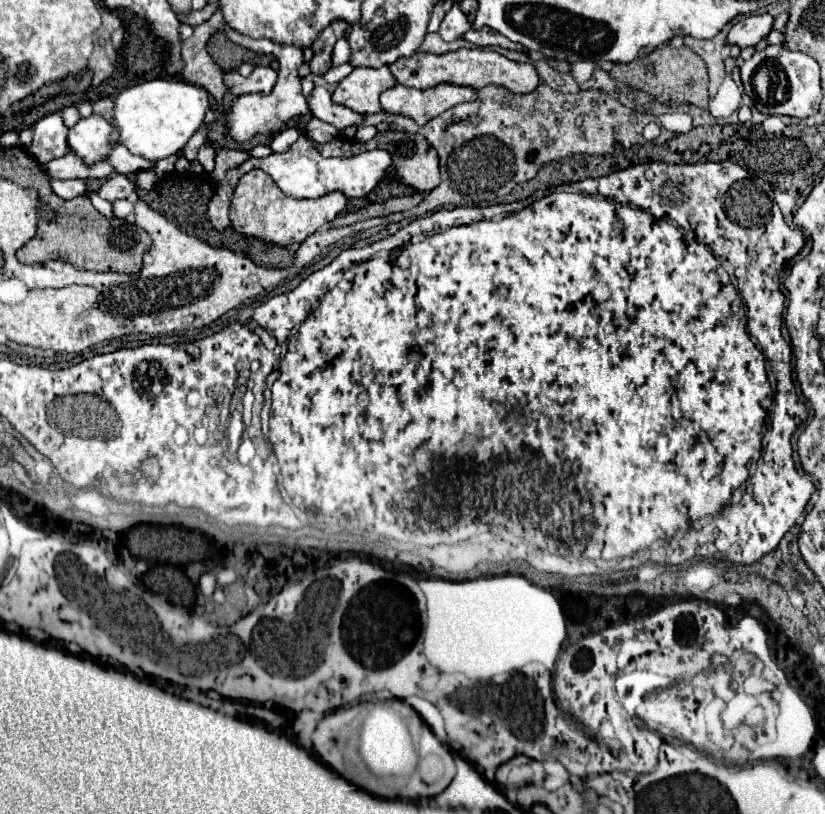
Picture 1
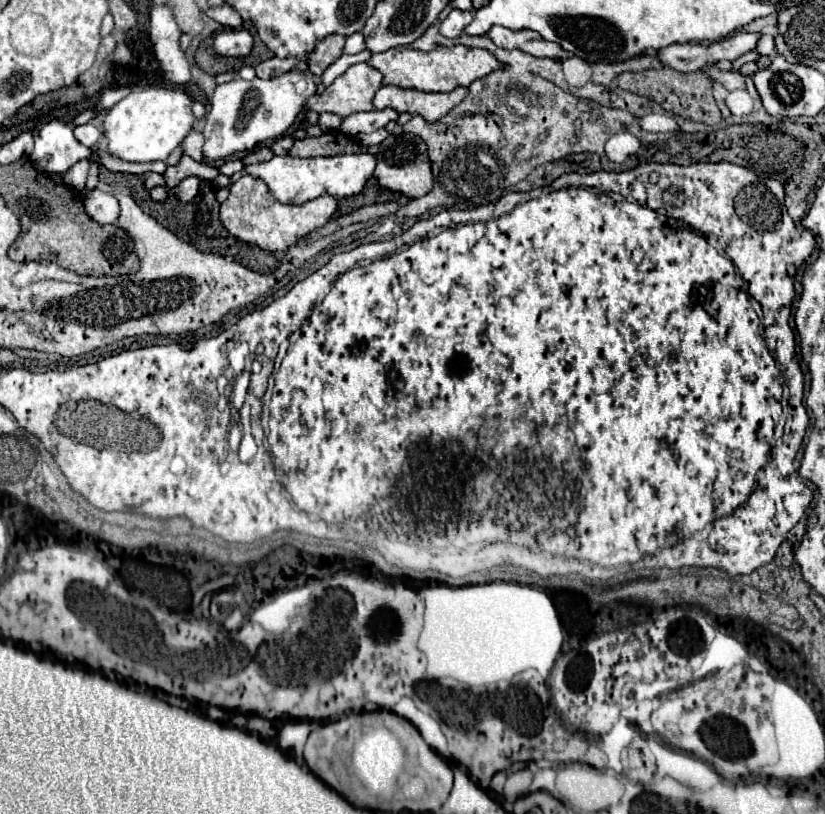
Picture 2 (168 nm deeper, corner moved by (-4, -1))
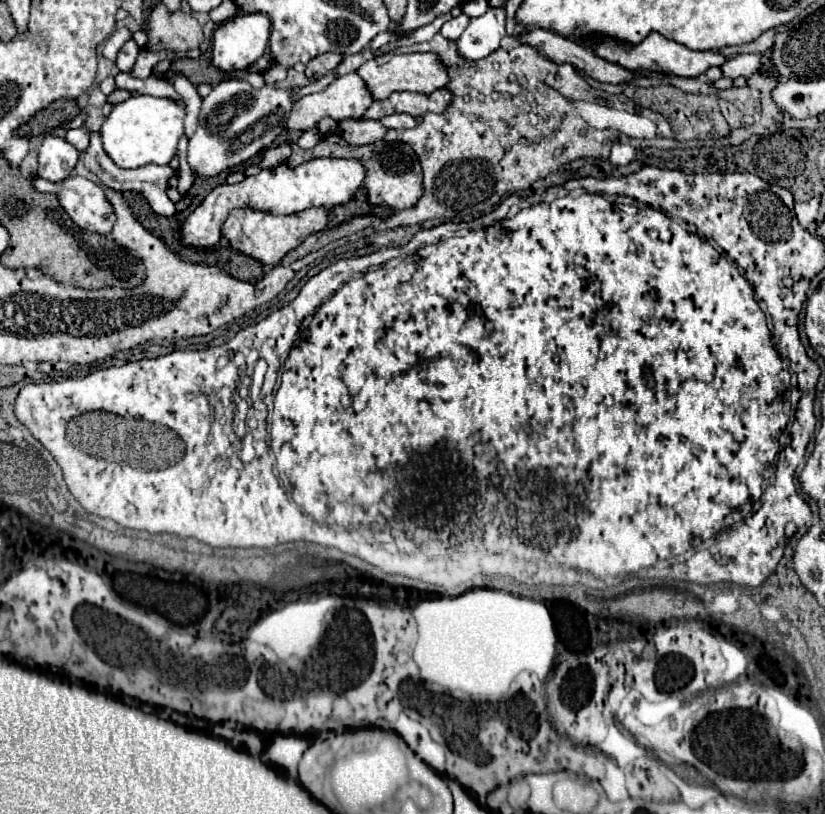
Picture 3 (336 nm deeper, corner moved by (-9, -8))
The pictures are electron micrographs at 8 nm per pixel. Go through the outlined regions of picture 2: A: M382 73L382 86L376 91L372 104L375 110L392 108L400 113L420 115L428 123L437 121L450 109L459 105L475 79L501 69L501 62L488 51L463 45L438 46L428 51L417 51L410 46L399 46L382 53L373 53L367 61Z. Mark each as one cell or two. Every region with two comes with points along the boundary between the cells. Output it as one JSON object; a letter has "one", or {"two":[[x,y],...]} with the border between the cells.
{"A":{"two":[[382,86],[392,84],[425,91],[447,91],[460,85],[467,88]]}}

